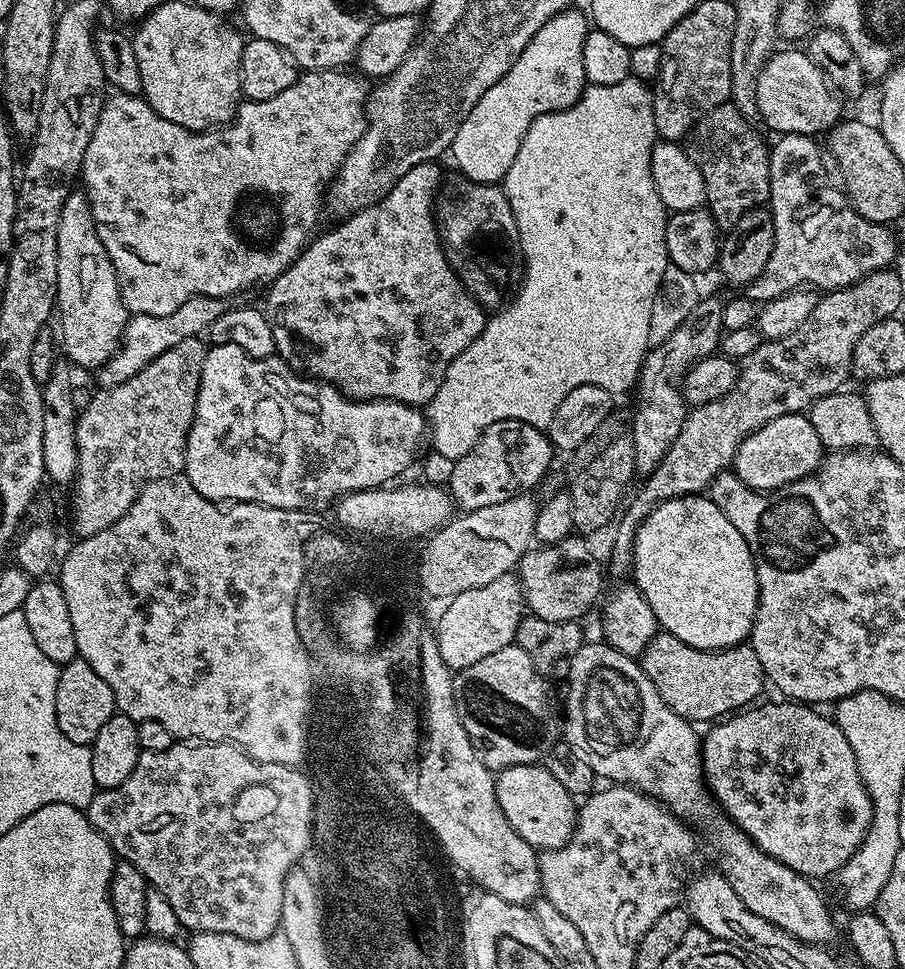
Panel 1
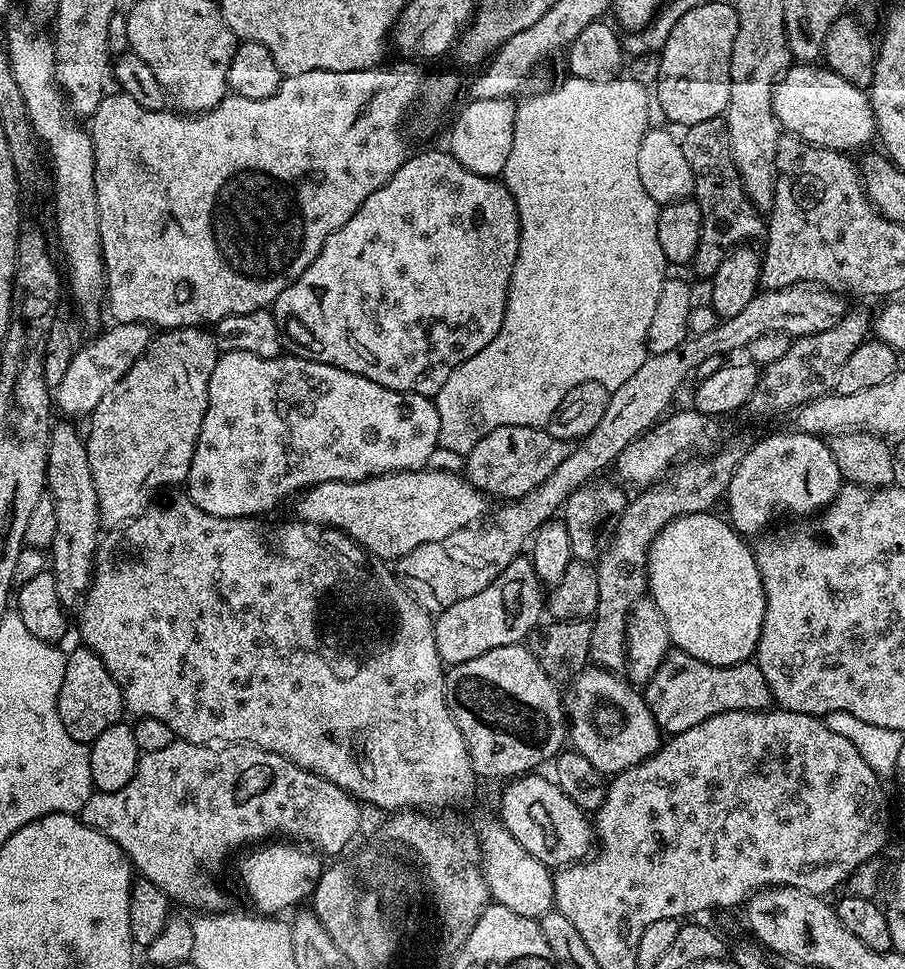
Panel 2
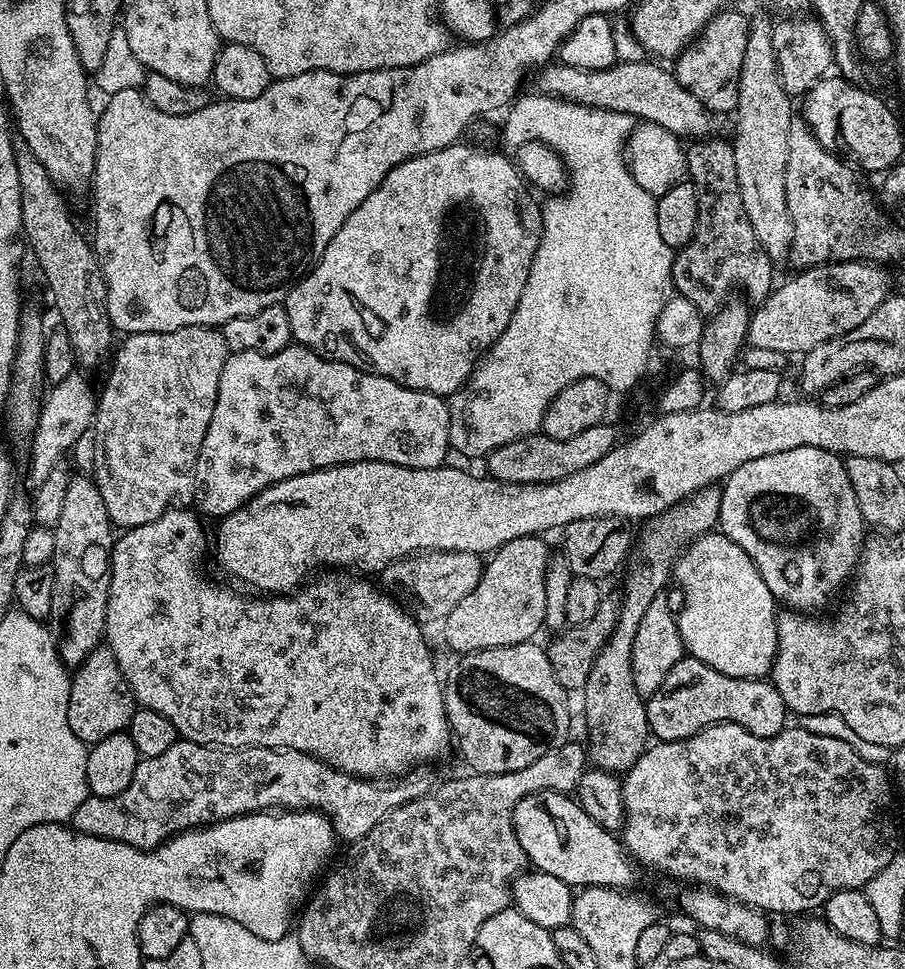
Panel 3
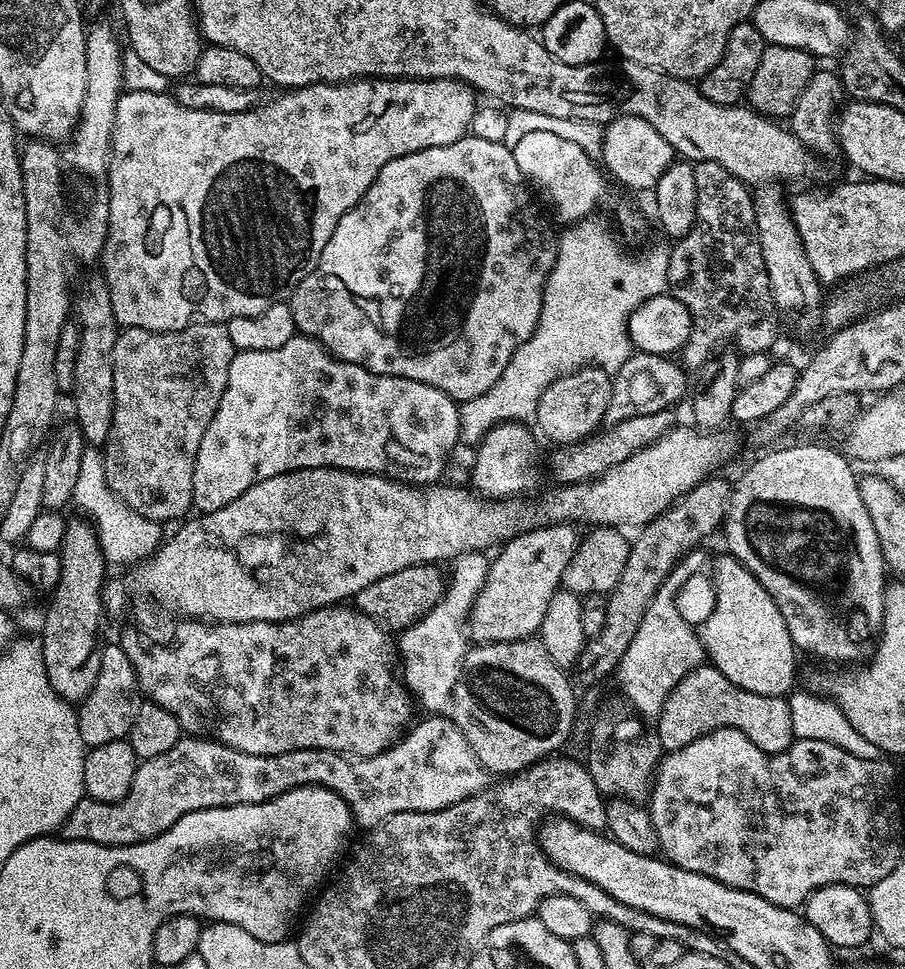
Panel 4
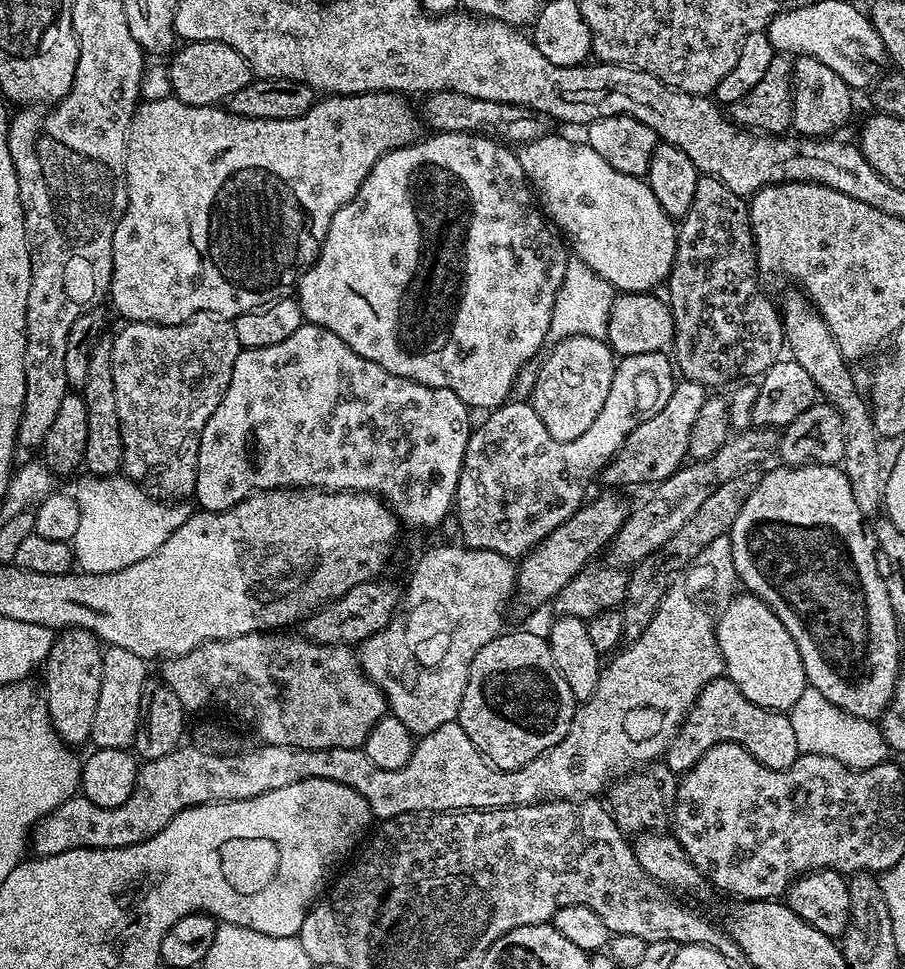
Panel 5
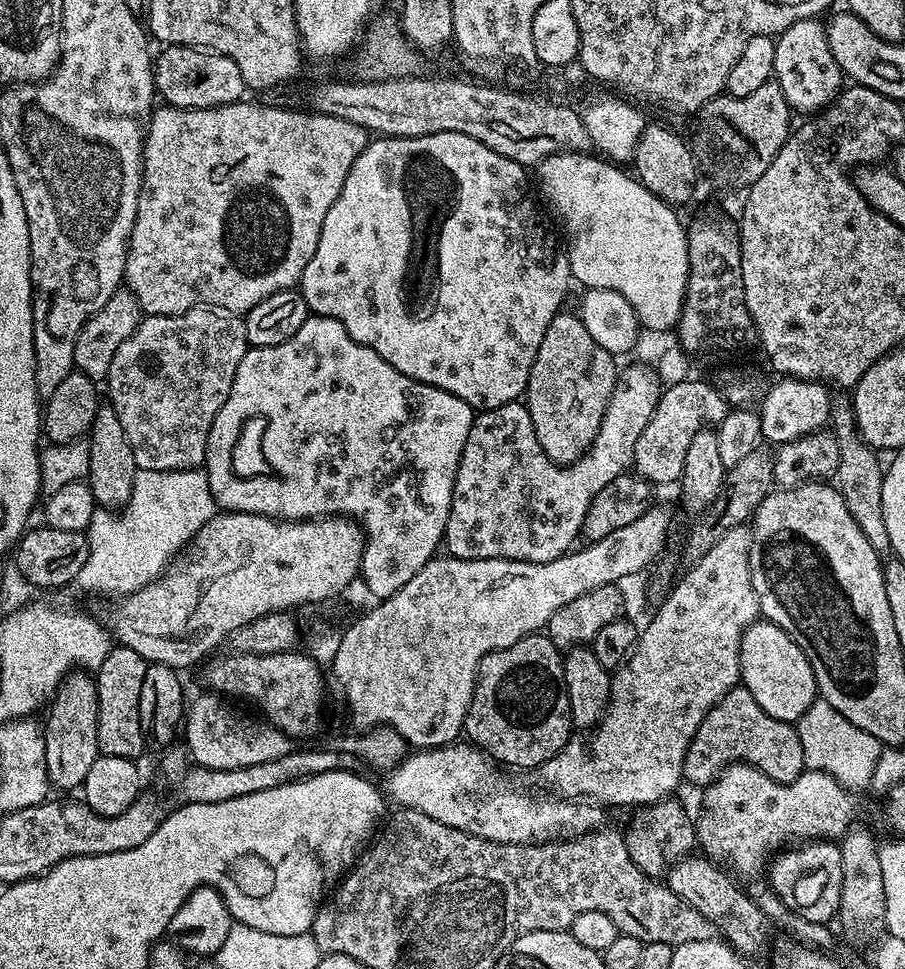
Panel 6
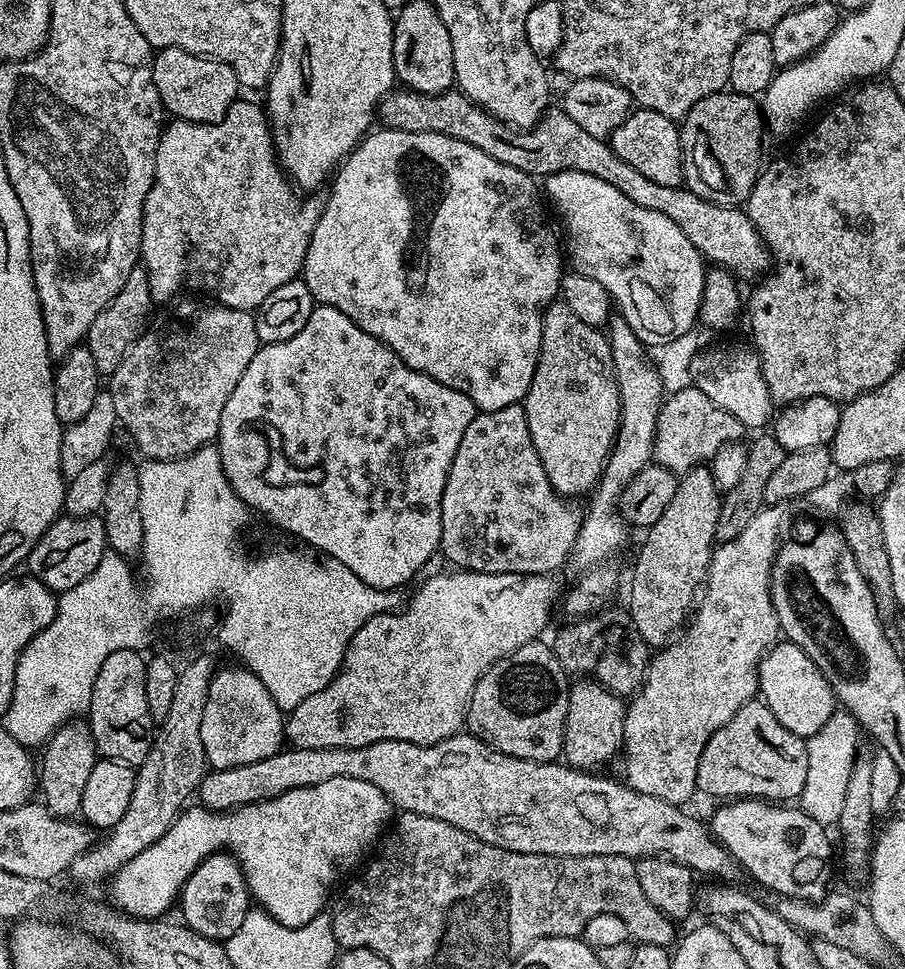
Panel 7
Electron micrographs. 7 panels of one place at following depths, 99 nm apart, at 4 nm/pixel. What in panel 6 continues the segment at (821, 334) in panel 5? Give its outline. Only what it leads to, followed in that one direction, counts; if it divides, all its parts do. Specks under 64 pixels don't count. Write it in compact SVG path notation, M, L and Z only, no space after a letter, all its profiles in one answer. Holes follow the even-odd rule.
M836 394L832 396L832 414L830 428L838 442L840 461L834 477L835 487L840 489L842 498L846 502L846 510L850 510L850 518L858 524L862 534L870 542L870 546L878 554L889 551L886 522L882 518L882 482L885 469L880 468L877 449L871 448L856 428L856 419L852 413L852 402L847 395Z

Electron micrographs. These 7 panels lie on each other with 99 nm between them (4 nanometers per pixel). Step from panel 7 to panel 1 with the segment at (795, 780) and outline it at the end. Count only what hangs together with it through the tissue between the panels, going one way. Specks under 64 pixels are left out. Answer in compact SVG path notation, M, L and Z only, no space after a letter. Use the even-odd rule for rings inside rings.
M660 630L650 646L646 646L638 663L644 669L646 678L654 682L654 690L658 690L666 706L670 706L670 710L674 710L674 714L682 719L693 722L712 722L743 710L766 688L762 662L758 662L758 654L754 654L751 643L748 642L711 652L686 646L682 638L674 638L674 634Z

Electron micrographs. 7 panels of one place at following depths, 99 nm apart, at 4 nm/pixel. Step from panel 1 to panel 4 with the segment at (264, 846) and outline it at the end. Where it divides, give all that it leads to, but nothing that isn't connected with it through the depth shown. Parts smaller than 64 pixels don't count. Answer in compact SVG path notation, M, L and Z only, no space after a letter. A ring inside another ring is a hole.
M428 714L423 718L425 720L421 724L413 723L386 751L359 758L321 748L303 748L263 756L234 750L211 738L181 738L174 746L170 746L170 750L166 750L166 754L158 754L158 758L137 763L134 782L130 782L130 790L122 799L113 804L91 798L80 800L78 806L70 810L70 818L66 818L58 832L65 840L89 840L99 844L137 844L170 830L170 826L174 826L178 818L191 812L239 804L257 804L271 800L273 796L281 796L283 792L309 786L334 790L334 794L341 796L346 806L350 806L353 821L359 827L361 824L361 829L367 830L390 818L390 814L442 810L489 787L488 769L480 765L470 742L466 742L462 730L458 730L451 715Z

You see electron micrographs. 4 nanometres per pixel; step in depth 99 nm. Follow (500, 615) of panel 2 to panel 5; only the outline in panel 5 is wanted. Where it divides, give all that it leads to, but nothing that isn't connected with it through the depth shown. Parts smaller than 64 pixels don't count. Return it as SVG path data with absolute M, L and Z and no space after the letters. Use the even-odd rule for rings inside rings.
M604 490L597 500L589 499L558 530L554 530L540 544L536 544L520 561L516 569L515 595L530 607L547 605L576 577L576 573L587 568L600 552L600 547L611 545L612 540L628 521L630 504L616 490Z

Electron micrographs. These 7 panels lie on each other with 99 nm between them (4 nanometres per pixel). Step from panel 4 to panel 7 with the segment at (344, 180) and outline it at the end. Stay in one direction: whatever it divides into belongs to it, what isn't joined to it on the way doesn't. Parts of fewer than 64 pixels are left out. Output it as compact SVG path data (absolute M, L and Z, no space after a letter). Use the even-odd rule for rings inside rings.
M238 98L226 110L224 117L217 124L195 124L189 120L173 119L161 131L158 150L156 151L156 165L154 166L154 178L152 189L146 194L144 203L144 217L142 218L142 242L140 243L139 263L142 265L146 278L150 284L150 294L157 305L164 304L167 300L175 301L179 292L205 292L213 296L217 305L225 308L237 308L243 312L252 312L278 286L286 286L286 282L297 279L301 275L304 259L310 246L310 238L314 234L314 226L320 217L321 201L303 200L301 193L297 191L291 180L288 179L272 146L272 129L263 107L244 98Z

